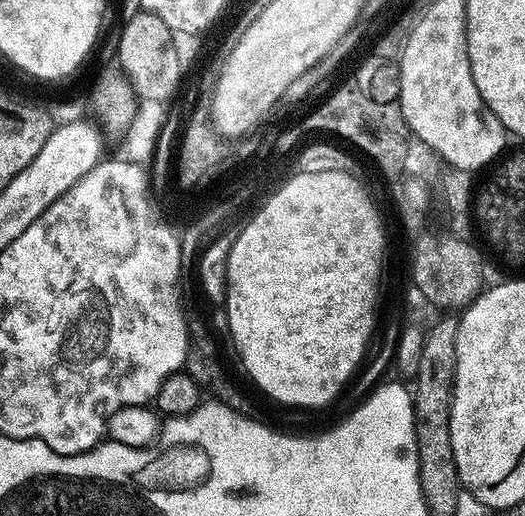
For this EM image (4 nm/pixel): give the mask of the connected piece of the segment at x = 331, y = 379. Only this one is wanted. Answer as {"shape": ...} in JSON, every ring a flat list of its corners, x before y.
{"shape":[[339,170,297,172,291,179,284,181,278,187,278,190,264,204,262,204,251,219,244,224,243,230,236,236,236,242,232,246,232,252,228,258,228,280,227,280,227,298,225,310,227,310,227,330,231,333,230,345,238,352,241,360,242,369,247,369,247,374,272,398,275,402,284,402,287,406,323,406,326,402,331,402,343,390,343,385,347,381,356,377,357,371,360,369,361,363,364,361,363,353,367,350,367,345,371,342,371,333,375,330,375,305,379,302,379,277,383,274,383,222,379,219,379,214,375,211,375,206,371,203,371,198,367,195,367,190,362,181,354,178,353,175]]}

